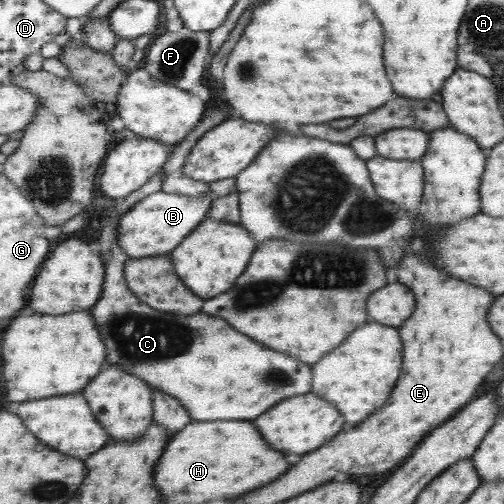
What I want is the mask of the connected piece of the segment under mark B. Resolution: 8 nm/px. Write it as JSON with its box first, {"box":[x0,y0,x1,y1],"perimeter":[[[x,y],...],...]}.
{"box":[119,191,213,258],"perimeter":[[[161,191],[141,199],[119,223],[119,243],[130,258],[155,257],[174,252],[207,217],[213,196],[183,196]]]}

